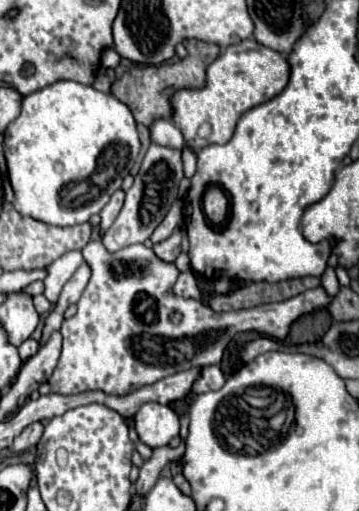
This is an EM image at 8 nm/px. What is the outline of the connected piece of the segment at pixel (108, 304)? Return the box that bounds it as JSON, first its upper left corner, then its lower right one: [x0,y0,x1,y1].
[38,241,332,395]

